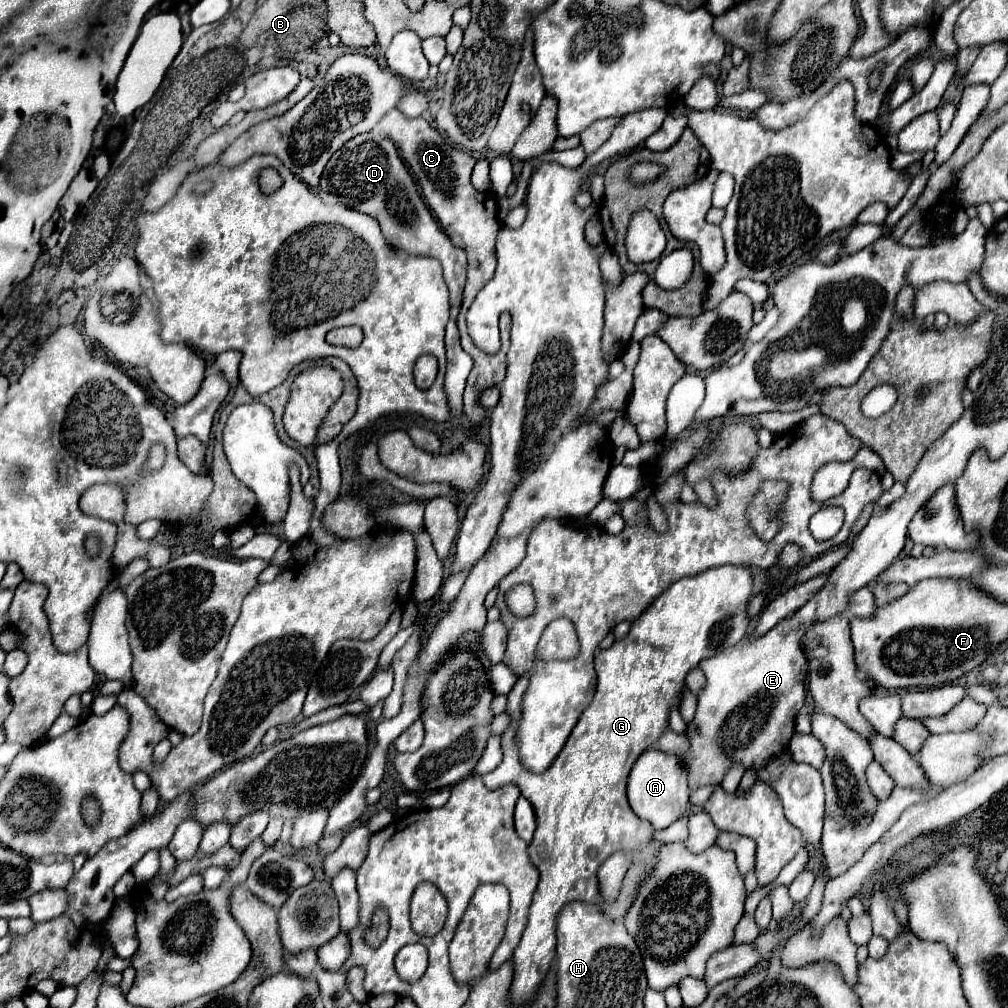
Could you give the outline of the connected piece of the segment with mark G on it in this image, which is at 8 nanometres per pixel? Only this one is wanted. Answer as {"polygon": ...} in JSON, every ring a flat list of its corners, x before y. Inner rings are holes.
{"polygon":[[719,566,709,568,695,576,685,576,679,582,671,584,655,602,651,602,643,614,633,620,631,630,625,638,613,642,611,648,599,650,595,656,595,670,597,670,597,692,589,708,581,714,577,726,573,728,569,740,565,742,559,756,553,760,549,770,543,774,527,774,527,768,521,766,519,750,517,750,517,724,521,722,521,696,525,694,529,686,529,676,521,676,513,690,509,692,507,712,511,714,513,722,503,734,503,762,489,774,483,776,483,782,489,790,497,790,505,784,517,784,521,788,521,794,527,800,533,800,533,808,537,814,537,830,529,844,529,858,533,866,539,870,539,884,533,896,533,902,529,906,527,914,527,926,523,930,521,942,515,948,513,954,513,984,509,990,509,1000,513,1006,525,1006,531,1004,537,990,541,988,547,972,551,970,551,962,555,958,555,924,561,908,569,902,587,902,599,906,599,910,611,918,611,920,623,920,629,912,629,906,633,904,637,890,641,888,643,878,653,872,653,866,657,862,657,854,661,852,661,842,651,840,655,828,637,818,633,814,629,802,627,802,627,778,635,764,635,760,645,752,653,742,661,738,661,734,669,728,669,712,679,706,681,692,685,688,685,676,699,666,701,660,719,654,721,650,735,646,745,634,749,626,747,618,747,602,751,598,751,586,753,578,751,572,743,566],[615,852,629,852,633,854,631,866,625,874,625,888,621,888,619,898,613,902,607,902,601,898,599,892,599,880,597,870,599,866]]}

